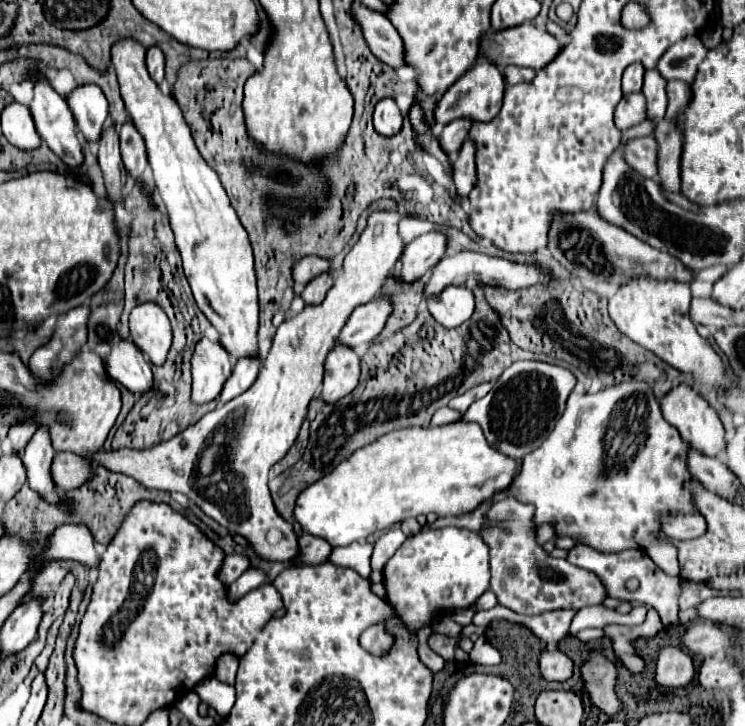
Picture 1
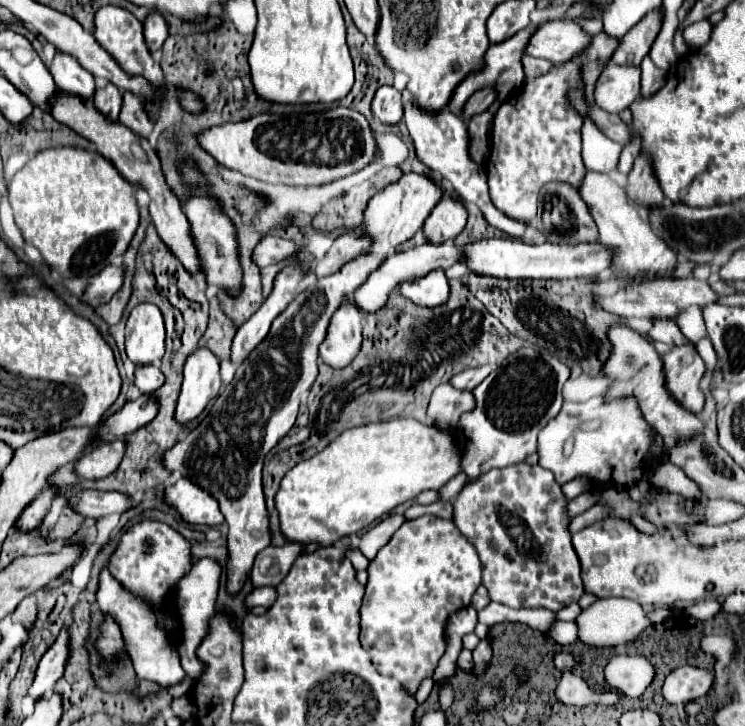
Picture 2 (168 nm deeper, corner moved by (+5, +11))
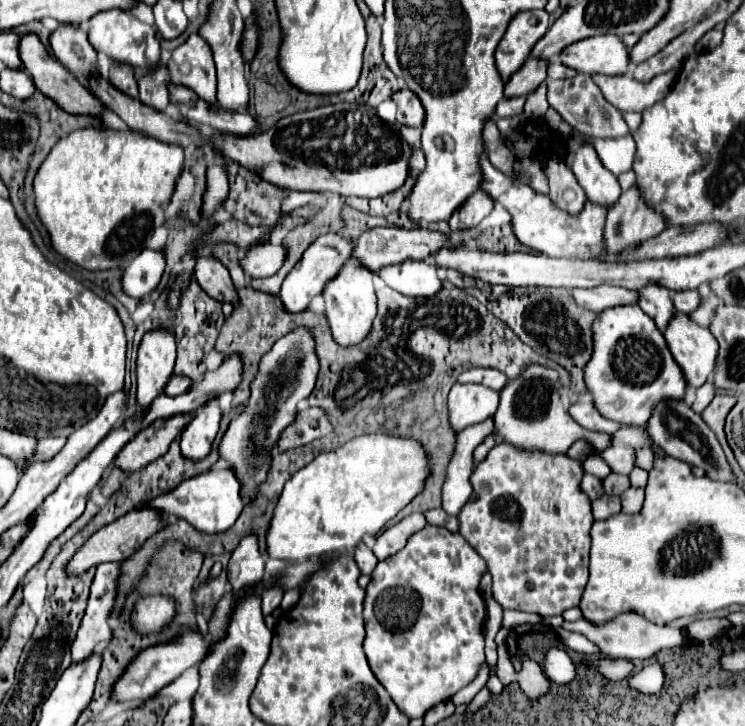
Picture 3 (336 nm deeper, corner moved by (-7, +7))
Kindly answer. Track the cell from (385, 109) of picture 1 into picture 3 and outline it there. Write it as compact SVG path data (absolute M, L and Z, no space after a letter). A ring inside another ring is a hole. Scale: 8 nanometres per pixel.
M398 90L398 92L392 94L392 100L398 106L396 120L400 124L412 126L412 128L422 128L424 108L422 108L422 102L418 100L418 96L412 90Z

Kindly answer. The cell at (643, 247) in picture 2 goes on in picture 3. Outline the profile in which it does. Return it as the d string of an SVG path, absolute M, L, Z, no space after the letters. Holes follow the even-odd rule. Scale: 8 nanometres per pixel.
M590 142L576 148L576 152L572 154L572 160L570 160L570 168L572 168L578 184L584 188L586 198L592 200L592 204L604 204L606 210L616 204L616 200L620 198L620 192L622 192L618 178L612 176L612 172L608 172L600 164Z

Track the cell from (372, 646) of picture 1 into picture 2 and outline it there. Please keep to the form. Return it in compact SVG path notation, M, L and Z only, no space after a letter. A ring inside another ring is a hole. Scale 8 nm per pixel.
M438 516L406 520L368 566L368 584L360 606L360 642L374 668L382 676L394 678L408 694L416 694L422 680L434 676L434 670L446 652L444 632L450 614L466 608L478 586L480 560L472 544L468 544L468 538L452 520L440 520Z

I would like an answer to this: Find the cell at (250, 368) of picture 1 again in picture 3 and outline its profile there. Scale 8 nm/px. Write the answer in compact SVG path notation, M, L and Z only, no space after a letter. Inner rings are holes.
M324 234L324 236L316 238L308 246L308 250L304 252L302 260L286 276L286 280L284 280L284 284L282 284L280 292L278 292L282 308L286 312L302 312L302 310L306 310L310 300L324 292L326 280L332 280L332 276L336 276L336 272L340 270L340 264L344 264L344 260L348 260L348 256L352 256L352 246L340 234Z

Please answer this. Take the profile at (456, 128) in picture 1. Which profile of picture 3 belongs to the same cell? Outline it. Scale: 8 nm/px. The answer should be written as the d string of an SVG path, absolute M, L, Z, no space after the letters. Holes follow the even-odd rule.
M528 58L520 72L514 72L508 80L508 84L504 84L504 98L516 98L516 96L526 96L528 92L532 92L534 88L538 88L538 84L542 80L546 80L546 60L538 60L538 58Z

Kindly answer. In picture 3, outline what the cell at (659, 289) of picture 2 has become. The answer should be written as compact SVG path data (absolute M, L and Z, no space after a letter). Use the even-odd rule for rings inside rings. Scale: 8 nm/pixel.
M596 286L590 290L574 288L572 296L578 306L588 308L596 314L604 312L604 308L614 308L620 304L638 304L640 294L626 290L626 288L614 288L614 286Z

